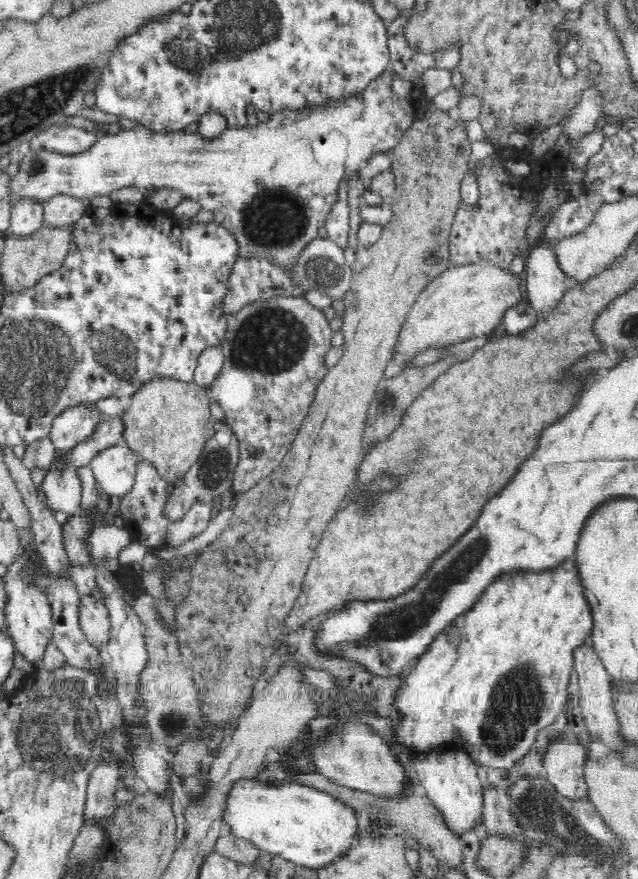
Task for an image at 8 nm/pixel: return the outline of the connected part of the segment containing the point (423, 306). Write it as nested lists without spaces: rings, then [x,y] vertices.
[[[488,259],[451,267],[419,294],[400,330],[394,353],[399,352],[405,363],[430,348],[447,348],[484,334],[489,336],[502,322],[506,310],[522,300],[520,274],[514,274],[509,267],[501,268]]]

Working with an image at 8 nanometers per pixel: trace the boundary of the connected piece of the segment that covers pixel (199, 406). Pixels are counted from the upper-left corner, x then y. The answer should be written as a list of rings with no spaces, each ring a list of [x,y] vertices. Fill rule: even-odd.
[[[158,379],[146,381],[132,394],[128,410],[120,414],[122,442],[133,450],[142,461],[148,461],[158,471],[158,474],[168,483],[182,478],[189,468],[198,460],[206,446],[206,441],[214,436],[216,420],[210,413],[210,403],[205,389],[198,386],[194,380],[189,383],[178,380]]]

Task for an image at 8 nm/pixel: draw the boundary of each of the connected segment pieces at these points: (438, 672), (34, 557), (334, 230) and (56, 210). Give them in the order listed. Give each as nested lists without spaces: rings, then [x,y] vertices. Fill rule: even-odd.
[[[566,558],[563,563],[554,565],[543,571],[517,571],[501,572],[479,594],[474,604],[461,612],[442,632],[428,645],[426,652],[414,661],[407,671],[407,682],[403,685],[403,696],[399,697],[394,711],[404,716],[403,724],[397,729],[398,741],[403,742],[407,748],[414,752],[428,752],[433,748],[442,748],[446,745],[458,745],[468,748],[470,757],[478,766],[510,769],[520,758],[530,753],[538,731],[552,724],[557,716],[565,711],[567,703],[568,686],[570,686],[570,672],[574,670],[574,652],[577,648],[589,644],[594,626],[594,617],[590,601],[586,597],[585,585],[582,584],[582,575],[578,568],[576,558]]]
[[[34,546],[33,551],[26,547],[7,565],[8,570],[2,576],[6,590],[6,606],[4,606],[10,637],[13,639],[15,650],[35,667],[43,655],[46,645],[53,638],[53,616],[49,599],[49,590],[53,587],[53,579],[46,568],[42,553]]]
[[[344,182],[340,184],[338,198],[338,202],[334,204],[332,213],[324,225],[326,226],[326,231],[328,231],[328,239],[344,249],[348,244],[350,230],[347,185]]]
[[[68,193],[52,195],[43,204],[43,223],[53,228],[75,224],[89,212],[86,200]]]

